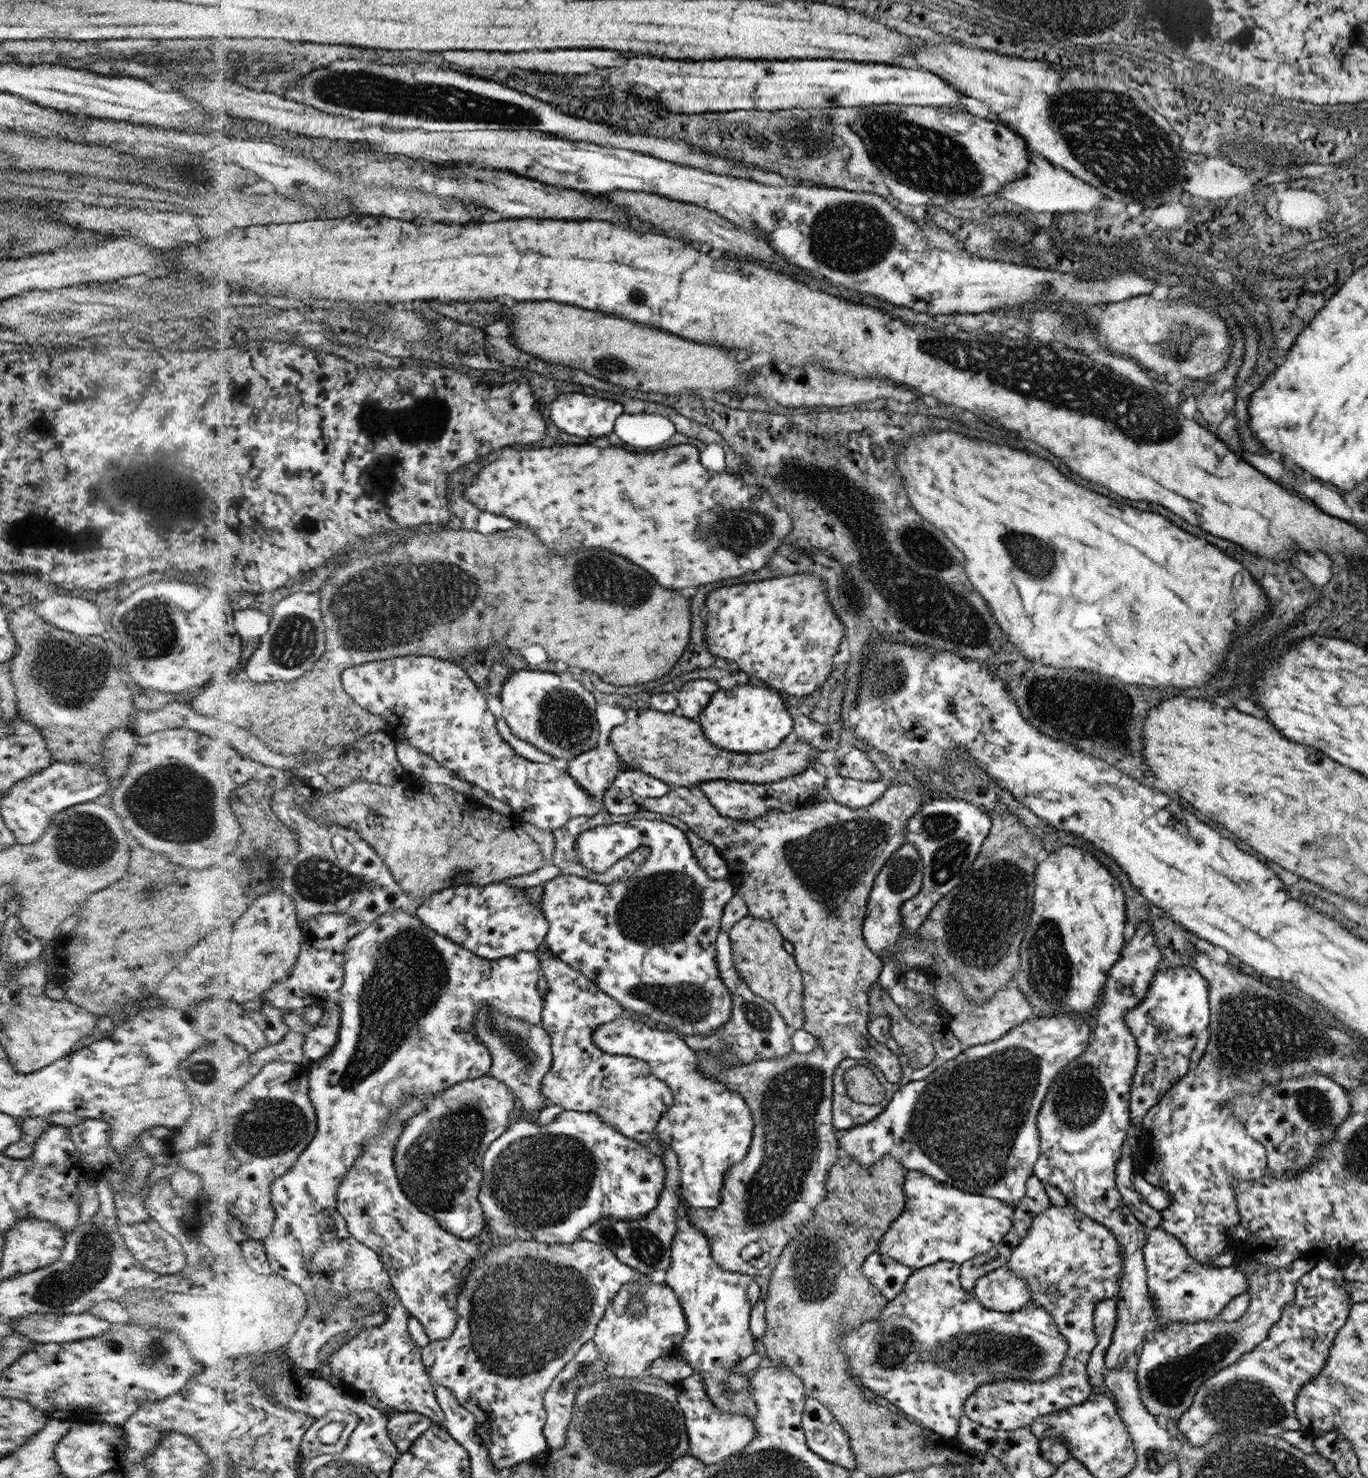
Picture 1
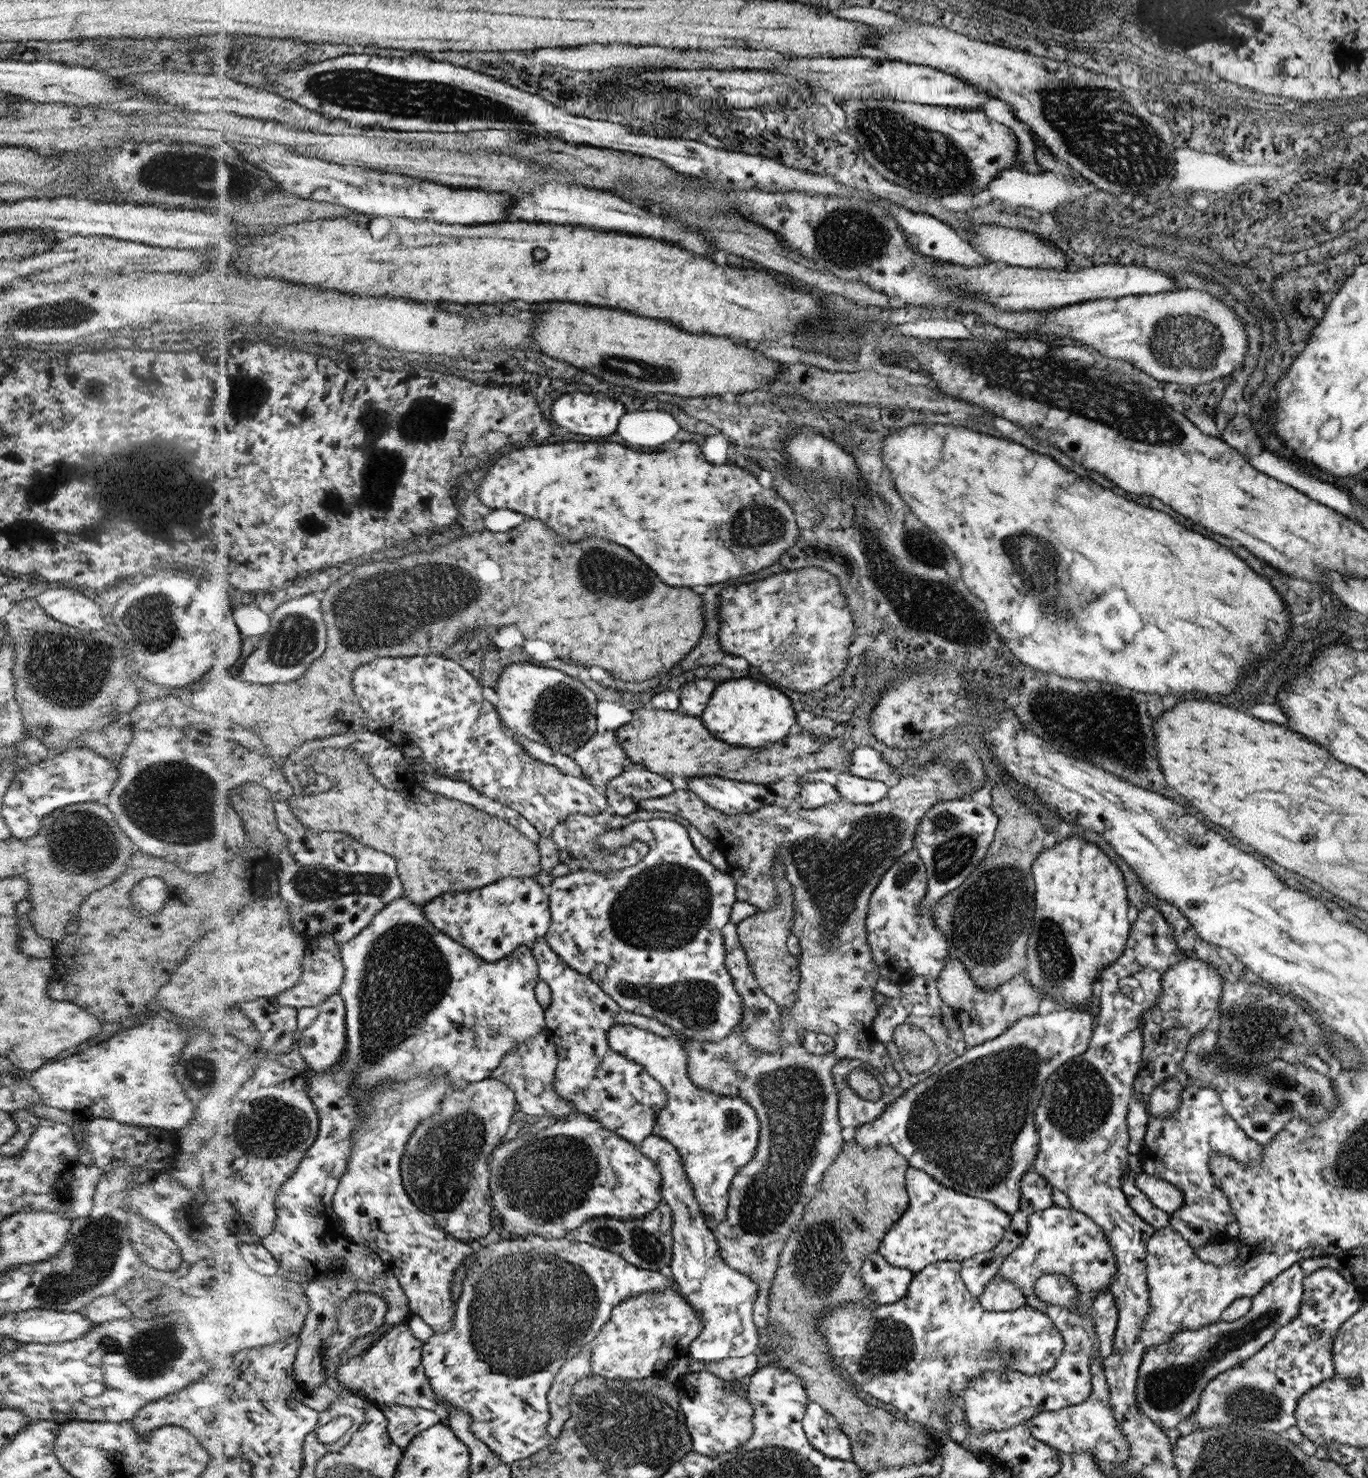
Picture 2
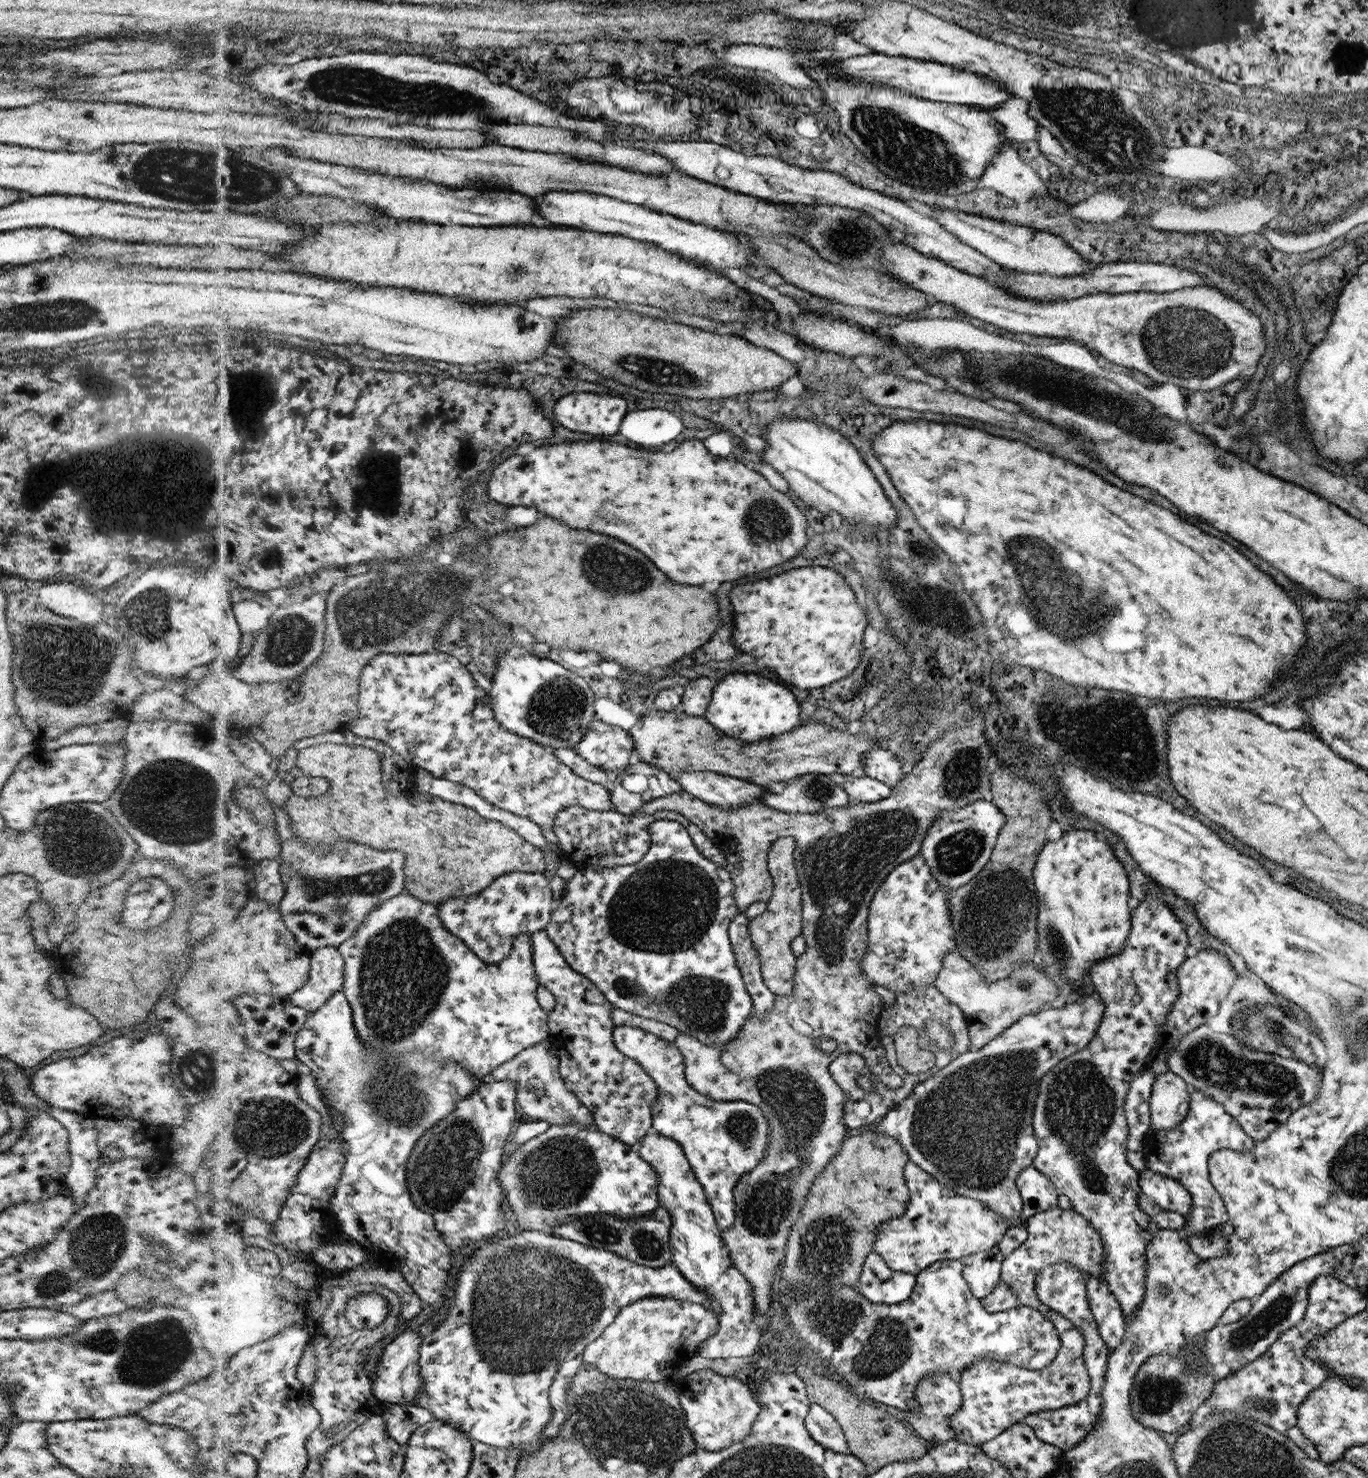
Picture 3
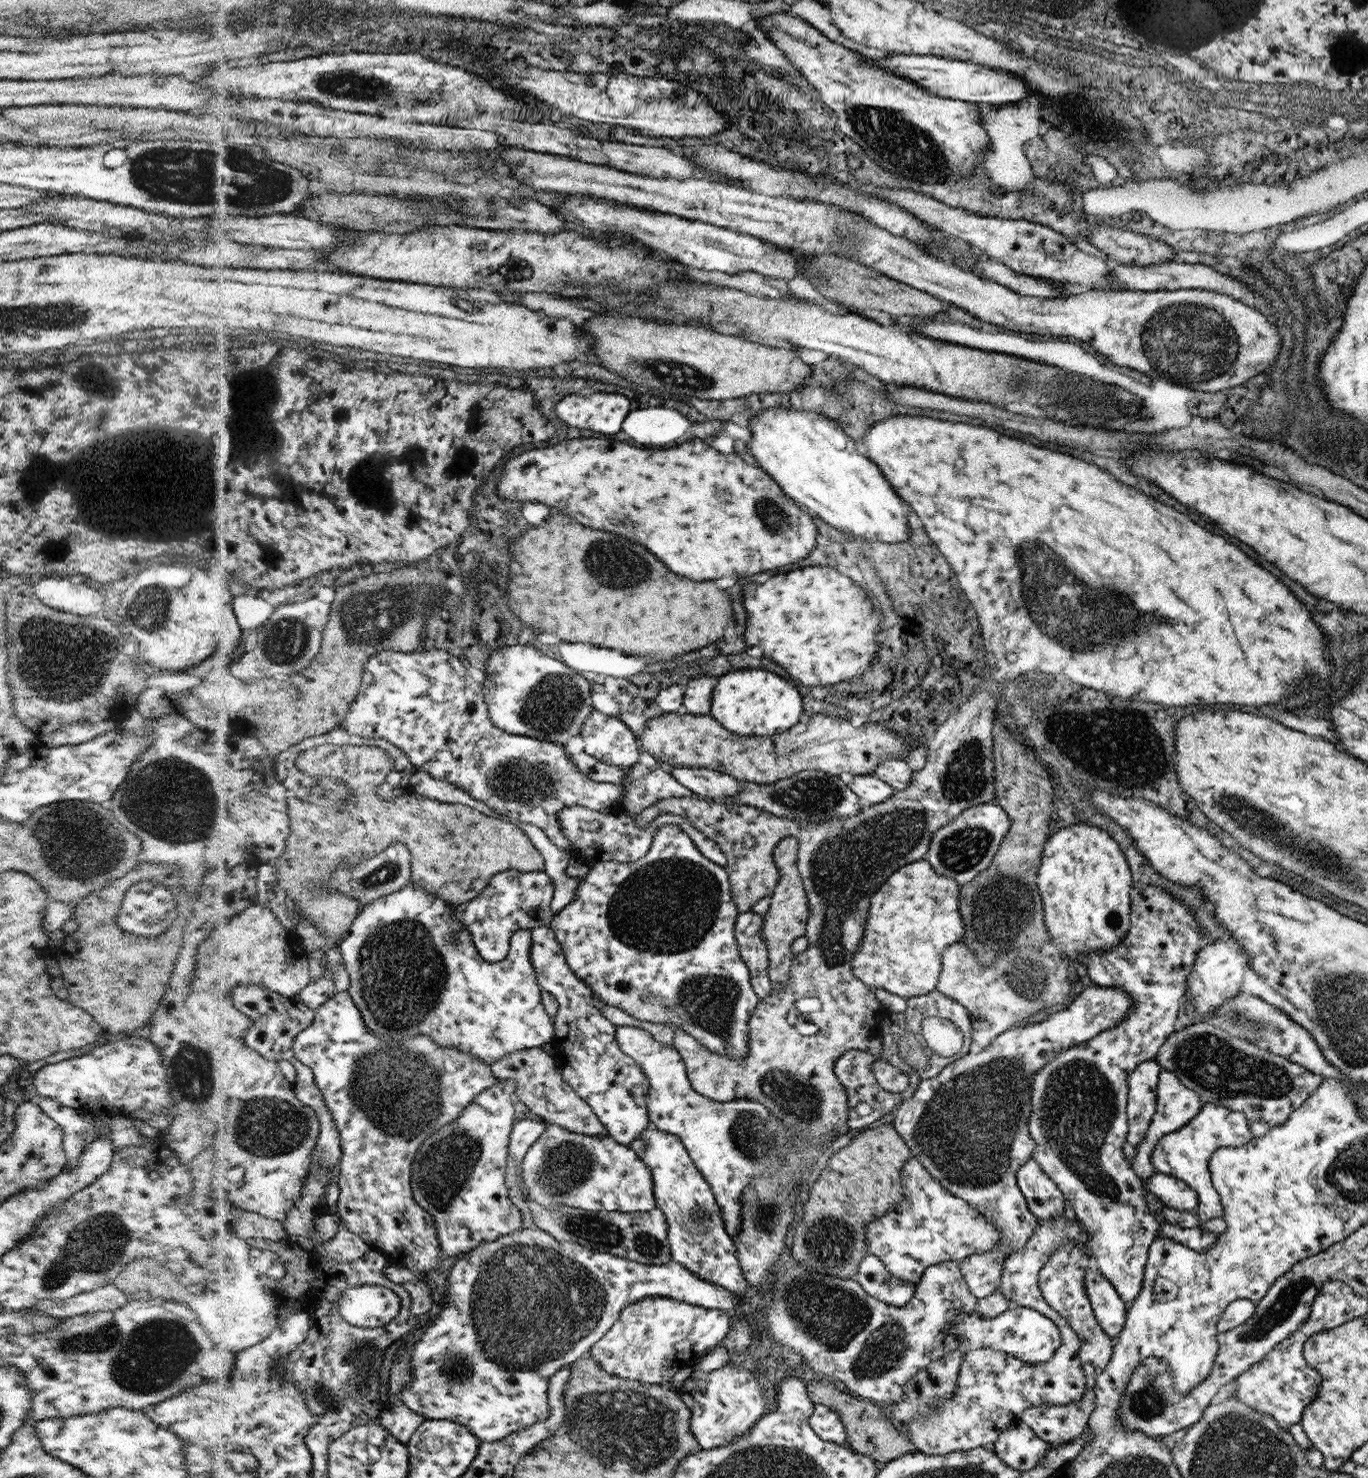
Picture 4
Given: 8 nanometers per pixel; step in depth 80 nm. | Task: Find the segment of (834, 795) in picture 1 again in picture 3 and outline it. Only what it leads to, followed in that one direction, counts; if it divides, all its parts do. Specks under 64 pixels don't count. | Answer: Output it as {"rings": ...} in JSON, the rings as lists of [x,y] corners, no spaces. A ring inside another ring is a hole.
{"rings":[[[863,774],[843,775],[842,787],[853,802],[875,802],[890,793],[890,787]]]}

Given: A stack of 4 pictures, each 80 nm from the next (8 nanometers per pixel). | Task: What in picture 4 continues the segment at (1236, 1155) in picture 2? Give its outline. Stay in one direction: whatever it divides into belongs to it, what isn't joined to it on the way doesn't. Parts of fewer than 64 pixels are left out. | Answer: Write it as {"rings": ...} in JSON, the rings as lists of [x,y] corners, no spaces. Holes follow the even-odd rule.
{"rings":[[[1202,1101],[1197,1115],[1175,1132],[1163,1135],[1154,1144],[1150,1156],[1155,1173],[1162,1173],[1179,1179],[1197,1195],[1196,1219],[1199,1226],[1211,1218],[1222,1218],[1224,1215],[1221,1198],[1210,1180],[1209,1160],[1218,1148],[1239,1147],[1250,1142],[1250,1127],[1245,1117],[1225,1108],[1223,1105]]]}

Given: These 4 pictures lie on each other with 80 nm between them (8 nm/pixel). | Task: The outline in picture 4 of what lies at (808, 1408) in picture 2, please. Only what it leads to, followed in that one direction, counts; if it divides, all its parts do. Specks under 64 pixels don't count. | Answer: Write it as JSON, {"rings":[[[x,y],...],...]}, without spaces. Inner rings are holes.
{"rings":[[[814,1404],[814,1411],[809,1415],[808,1423],[810,1429],[823,1441],[835,1445],[845,1445],[845,1426],[834,1409],[827,1408],[822,1404]]]}

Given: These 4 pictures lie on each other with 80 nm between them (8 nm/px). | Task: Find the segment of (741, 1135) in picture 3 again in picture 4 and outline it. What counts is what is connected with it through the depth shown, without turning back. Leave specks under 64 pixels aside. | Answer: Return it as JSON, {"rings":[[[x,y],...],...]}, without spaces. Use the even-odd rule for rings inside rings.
{"rings":[[[620,1026],[615,1029],[614,1039],[618,1047],[630,1056],[644,1072],[649,1080],[647,1112],[649,1124],[655,1129],[669,1132],[678,1137],[685,1145],[690,1159],[697,1166],[703,1180],[711,1188],[715,1201],[719,1204],[722,1213],[722,1223],[726,1225],[726,1232],[737,1236],[742,1227],[742,1196],[743,1188],[751,1184],[755,1176],[766,1174],[771,1176],[783,1158],[783,1152],[790,1148],[792,1133],[786,1126],[770,1115],[769,1109],[757,1101],[745,1098],[735,1098],[727,1102],[711,1100],[710,1097],[696,1093],[686,1076],[685,1062],[679,1052],[672,1045],[663,1045],[656,1041],[650,1033],[640,1028]]]}

